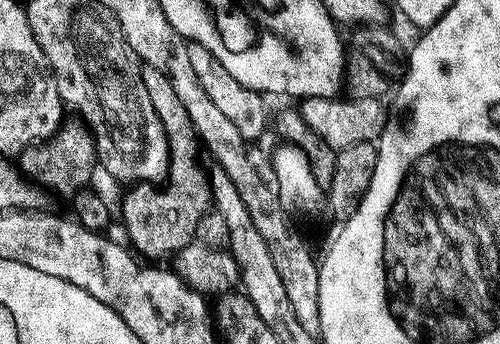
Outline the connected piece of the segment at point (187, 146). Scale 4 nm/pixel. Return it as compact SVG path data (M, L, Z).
M141 63L140 74L142 76L142 86L146 86L146 94L150 94L150 106L154 106L154 114L158 116L164 134L168 139L168 171L166 173L166 181L168 185L165 188L159 188L160 184L156 182L136 182L131 185L132 188L124 196L124 201L120 204L120 212L118 208L118 216L124 219L124 228L128 231L127 243L133 249L137 248L144 256L156 260L159 256L164 256L167 252L170 254L180 253L190 243L196 240L196 231L198 230L198 222L202 222L202 218L213 207L212 188L208 185L208 172L200 169L200 160L196 157L196 144L198 146L198 138L196 130L188 118L186 106L182 106L182 102L178 102L178 94L174 94L174 86L170 86L170 82L166 78L166 74L162 74L162 70L154 70L154 66Z

